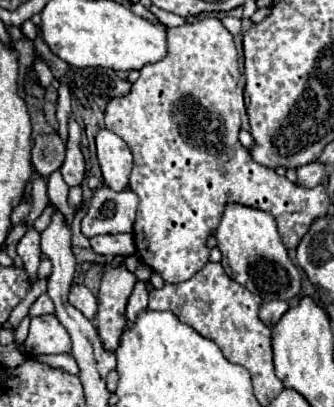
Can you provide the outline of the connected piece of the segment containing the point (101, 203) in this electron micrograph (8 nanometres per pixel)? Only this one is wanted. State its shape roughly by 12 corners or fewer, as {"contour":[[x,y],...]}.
{"contour":[[102,186],[82,234],[132,232],[138,196]]}

